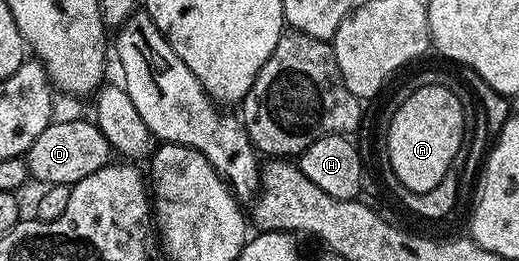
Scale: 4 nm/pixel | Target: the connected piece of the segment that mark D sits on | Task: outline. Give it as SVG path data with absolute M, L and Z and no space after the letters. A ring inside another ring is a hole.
M54 120L30 145L25 159L31 179L39 178L42 184L71 187L75 182L84 180L84 176L92 176L92 172L104 168L111 161L110 154L112 155L110 143L98 131L93 121L58 122Z

